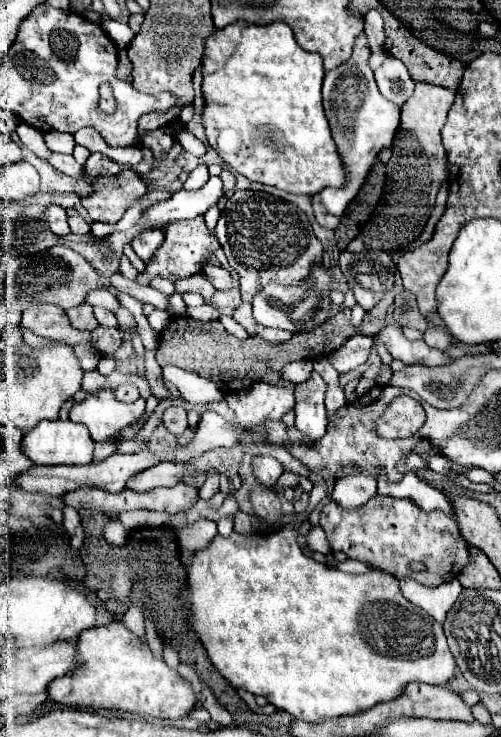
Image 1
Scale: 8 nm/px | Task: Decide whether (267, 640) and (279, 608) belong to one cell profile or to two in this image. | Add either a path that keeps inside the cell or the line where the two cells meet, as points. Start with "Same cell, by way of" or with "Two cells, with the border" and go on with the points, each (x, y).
Same cell, by way of (274, 624)

